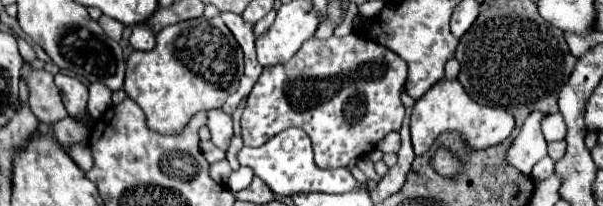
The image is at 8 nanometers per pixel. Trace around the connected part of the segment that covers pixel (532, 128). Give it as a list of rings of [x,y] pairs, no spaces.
[[[533,112],[525,120],[519,136],[511,142],[511,146],[505,154],[505,164],[517,168],[523,174],[531,174],[531,168],[543,156],[547,156],[547,142],[541,134],[541,128],[539,128],[541,120],[543,120],[541,112]]]

